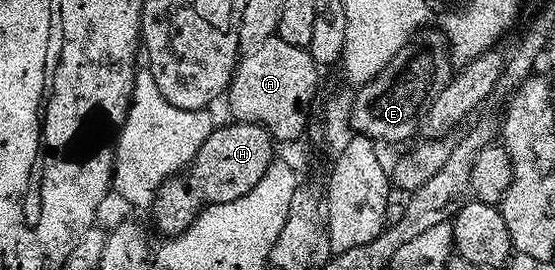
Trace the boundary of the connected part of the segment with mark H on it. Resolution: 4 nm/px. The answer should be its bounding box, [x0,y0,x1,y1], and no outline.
[152,121,276,238]

